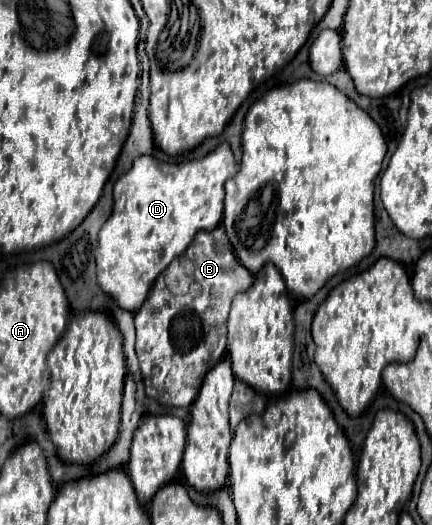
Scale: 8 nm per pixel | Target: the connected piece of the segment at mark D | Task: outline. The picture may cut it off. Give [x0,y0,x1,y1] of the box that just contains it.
[96,142,238,312]

